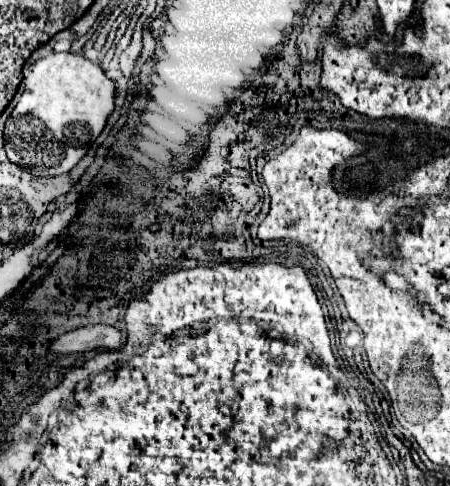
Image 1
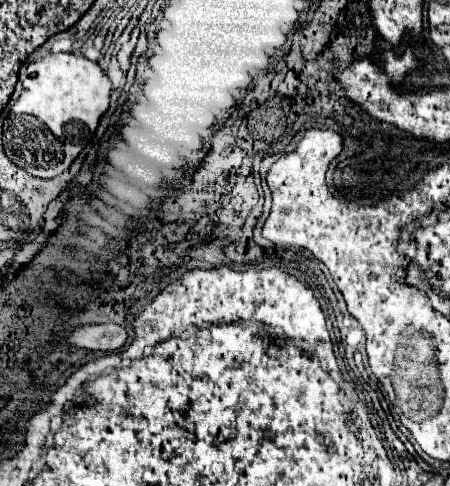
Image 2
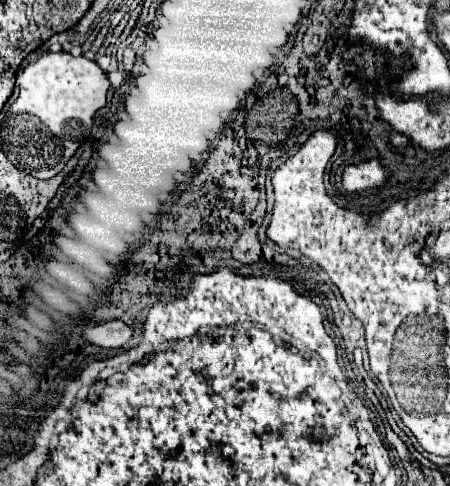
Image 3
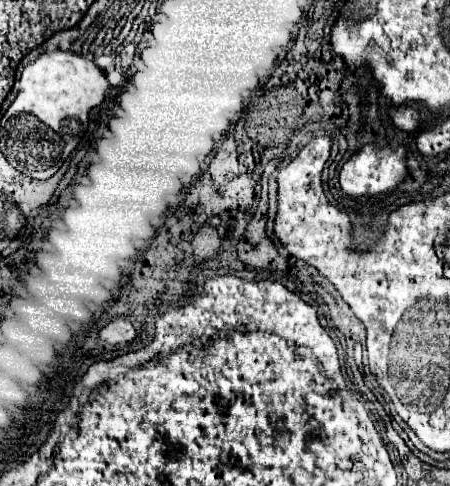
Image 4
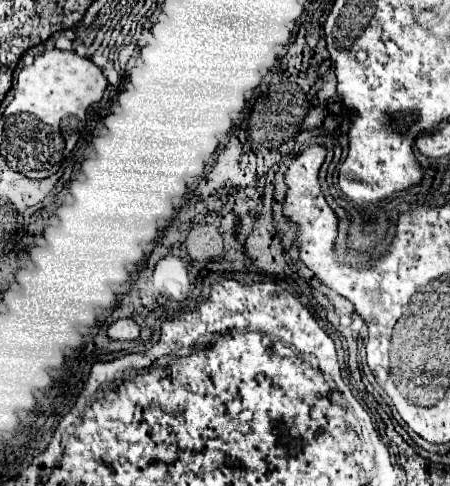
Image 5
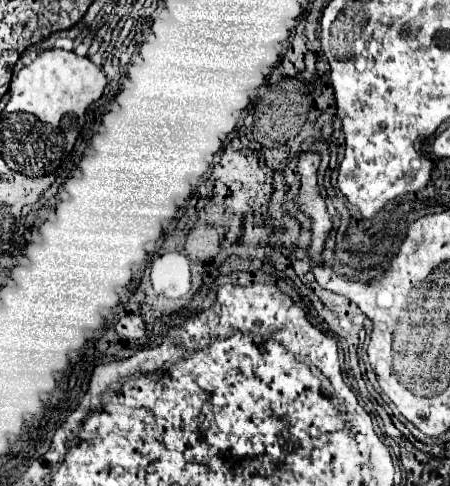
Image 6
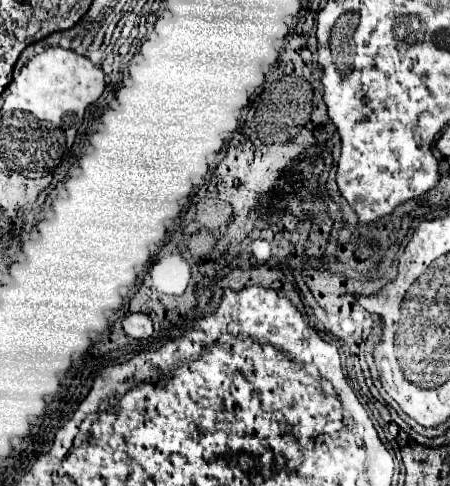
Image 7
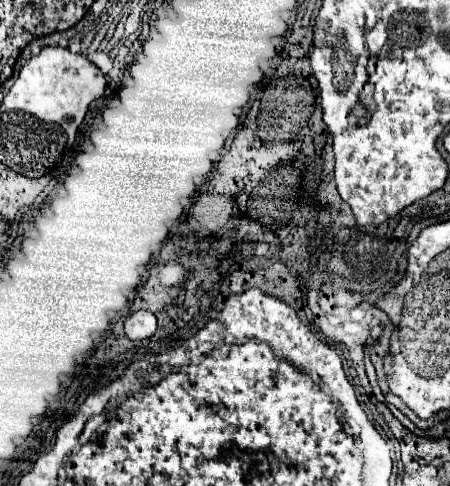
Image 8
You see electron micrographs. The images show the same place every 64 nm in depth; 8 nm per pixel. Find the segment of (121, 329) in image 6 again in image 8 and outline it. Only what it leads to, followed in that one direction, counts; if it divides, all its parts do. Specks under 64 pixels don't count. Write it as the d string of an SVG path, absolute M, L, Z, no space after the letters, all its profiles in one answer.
M138 310L128 316L124 322L124 332L130 340L144 340L150 338L156 330L156 316L148 310Z

